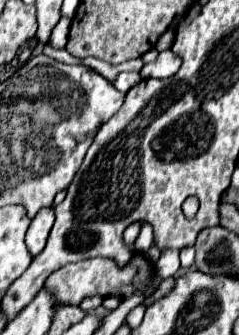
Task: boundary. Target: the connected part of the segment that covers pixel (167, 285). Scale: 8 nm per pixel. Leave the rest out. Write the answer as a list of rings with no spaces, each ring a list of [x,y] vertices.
[[[174,277],[163,279],[156,292],[154,292],[151,296],[147,297],[142,305],[148,307],[149,305],[153,304],[154,302],[165,296],[167,293],[169,293],[175,286],[175,283],[176,279]]]

